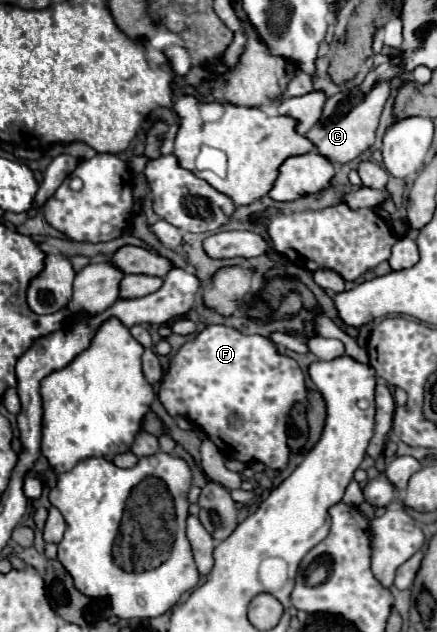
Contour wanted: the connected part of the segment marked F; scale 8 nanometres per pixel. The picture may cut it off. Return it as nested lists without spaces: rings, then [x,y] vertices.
[[[207,325],[194,341],[185,343],[169,359],[169,373],[165,373],[159,387],[159,401],[171,417],[185,417],[199,425],[207,437],[227,459],[243,463],[261,461],[271,469],[285,469],[289,463],[287,445],[287,415],[297,401],[305,399],[305,381],[297,363],[281,355],[275,343],[261,335],[243,335],[233,327]]]

